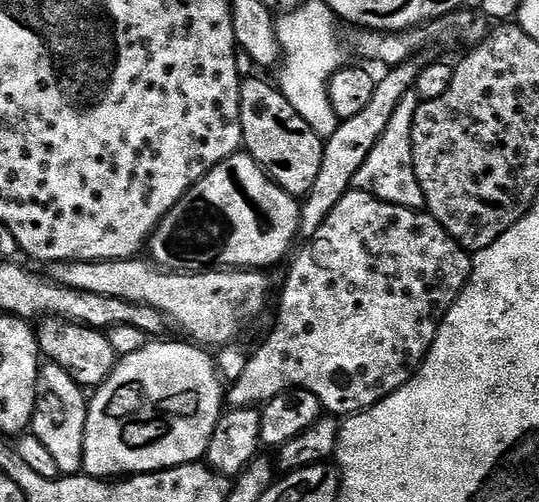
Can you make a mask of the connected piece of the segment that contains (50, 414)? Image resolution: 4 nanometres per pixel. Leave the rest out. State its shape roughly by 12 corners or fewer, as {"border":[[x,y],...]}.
{"border":[[40,367],[31,430],[63,474],[83,472],[88,410],[63,367]]}

